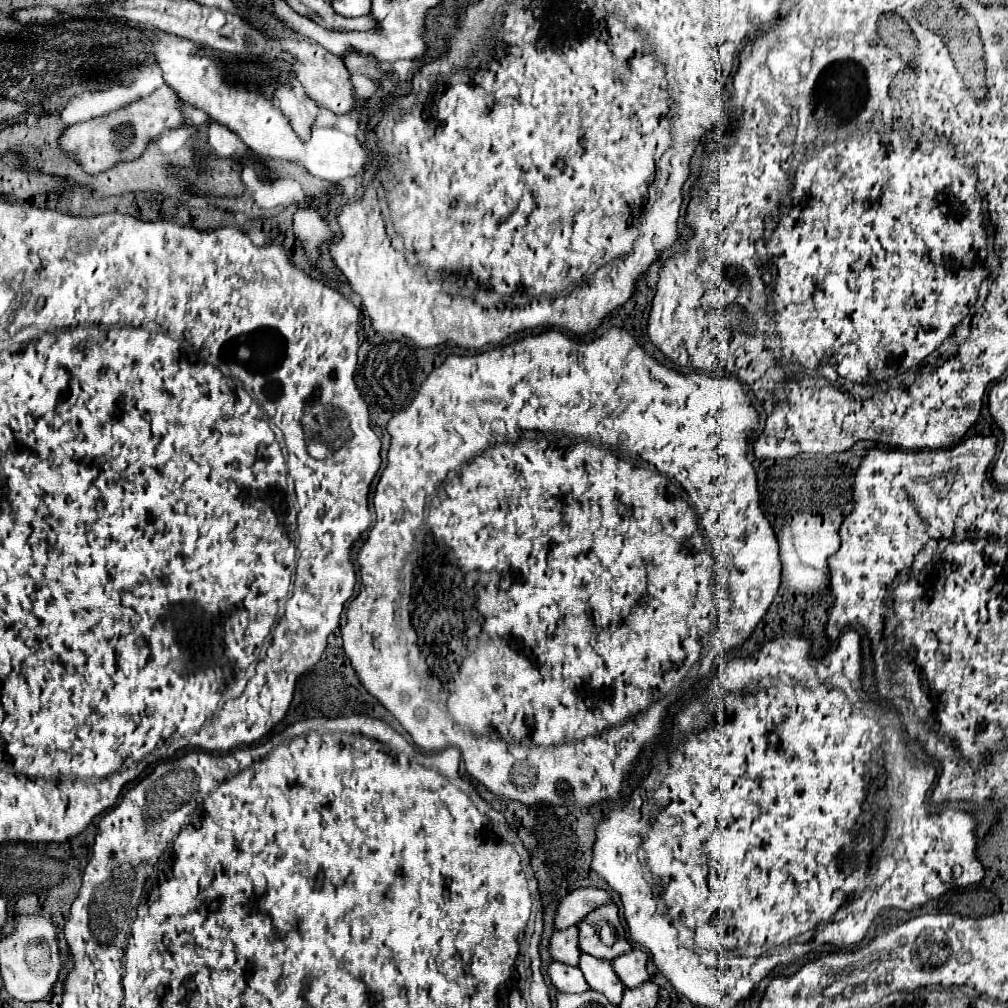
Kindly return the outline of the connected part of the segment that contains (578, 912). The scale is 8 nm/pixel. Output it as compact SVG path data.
M580 888L580 890L570 892L558 904L556 928L558 930L566 930L570 926L576 926L592 910L604 906L606 902L610 902L610 894L606 890L600 890L600 888Z

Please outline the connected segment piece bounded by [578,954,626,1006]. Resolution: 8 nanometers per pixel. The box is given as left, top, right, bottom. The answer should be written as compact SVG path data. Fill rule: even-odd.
M582 954L578 968L586 976L586 982L590 984L590 988L594 988L596 992L602 992L614 1006L620 1006L626 986L622 984L618 974L614 972L612 962L598 960L590 954Z

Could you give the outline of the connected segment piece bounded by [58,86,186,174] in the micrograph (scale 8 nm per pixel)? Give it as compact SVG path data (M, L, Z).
M162 86L150 96L138 98L136 102L122 106L114 112L68 126L58 140L62 152L72 156L86 174L100 174L110 170L118 162L132 162L140 158L148 144L160 136L160 132L182 126L186 126L186 118L182 114L182 100L170 86Z

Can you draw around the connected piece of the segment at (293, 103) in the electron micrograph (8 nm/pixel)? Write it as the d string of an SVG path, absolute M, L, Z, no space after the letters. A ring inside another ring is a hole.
M280 86L276 90L276 98L280 100L280 110L290 120L298 138L308 140L310 132L312 132L312 126L316 124L318 106L310 98L298 100L298 96L294 94L294 90L290 86Z

